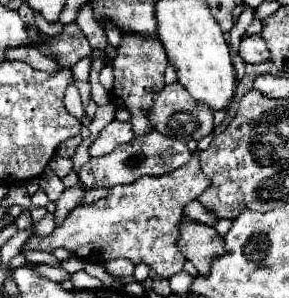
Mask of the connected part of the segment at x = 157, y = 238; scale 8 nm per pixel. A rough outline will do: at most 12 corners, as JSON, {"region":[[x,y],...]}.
{"region":[[175,172],[113,186],[23,248],[183,270],[183,208],[209,180]]}

